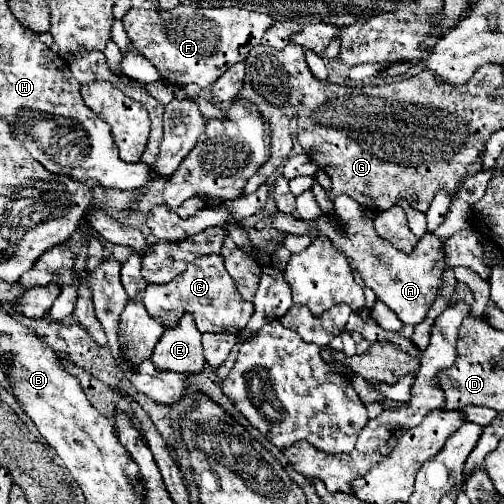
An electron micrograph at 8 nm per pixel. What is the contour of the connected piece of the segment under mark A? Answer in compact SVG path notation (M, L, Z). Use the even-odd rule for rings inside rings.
M341 195L335 199L333 213L323 213L315 221L295 219L293 215L279 211L275 213L273 225L281 233L307 235L309 231L319 231L319 235L329 237L335 249L339 249L339 253L347 257L349 265L361 275L363 283L371 287L377 299L381 299L389 309L393 309L405 325L417 325L419 321L423 321L423 317L427 315L427 309L431 307L431 301L435 301L443 285L443 273L447 269L445 241L441 241L433 233L425 233L417 241L411 253L397 251L389 241L383 241L383 237L375 233L373 219L367 217L365 209L359 207L357 201L351 201L351 197L347 195Z

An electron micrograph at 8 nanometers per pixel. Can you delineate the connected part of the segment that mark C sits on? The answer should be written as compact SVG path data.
M221 255L199 257L179 273L175 281L169 281L167 285L147 285L139 297L151 317L159 319L165 327L173 327L183 313L191 313L201 333L239 333L253 315L253 303L239 295L231 275L225 271Z

